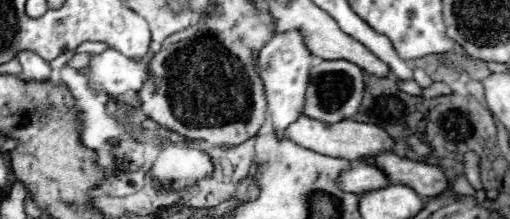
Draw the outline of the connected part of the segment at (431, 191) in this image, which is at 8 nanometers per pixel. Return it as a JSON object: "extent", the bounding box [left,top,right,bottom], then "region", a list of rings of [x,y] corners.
{"extent":[367,152,447,198],"region":[[[381,152],[367,162],[379,166],[391,184],[405,184],[423,198],[435,198],[447,190],[445,174],[425,162],[399,158],[393,152]]]}

